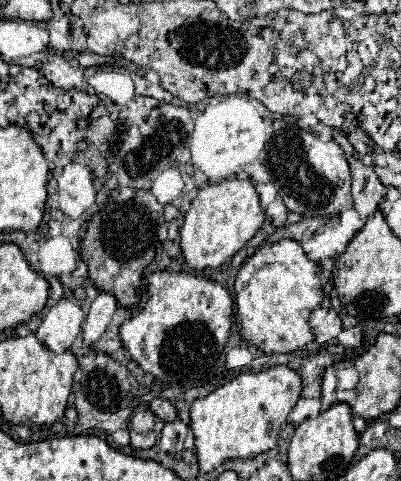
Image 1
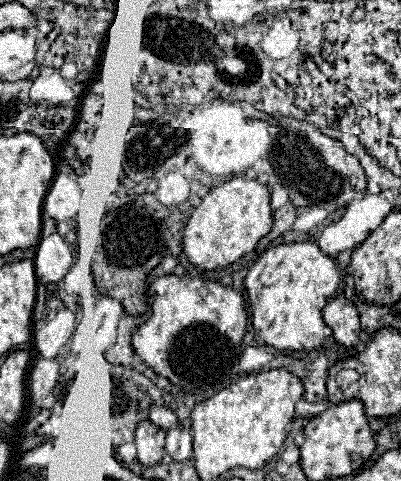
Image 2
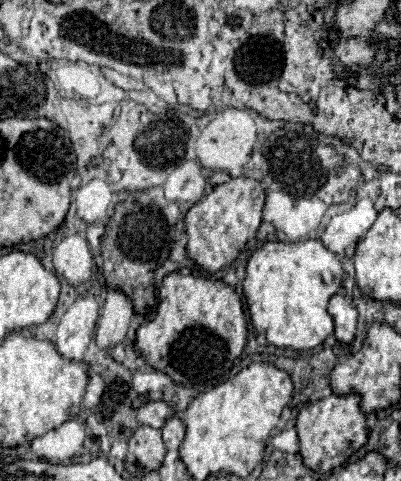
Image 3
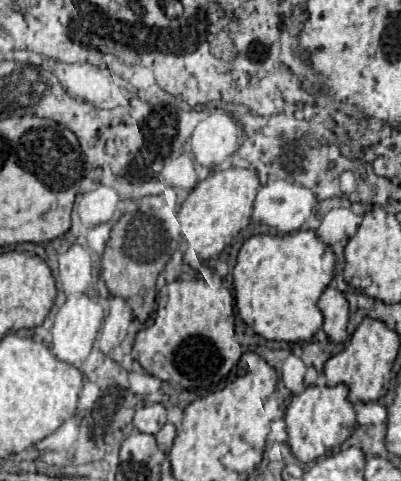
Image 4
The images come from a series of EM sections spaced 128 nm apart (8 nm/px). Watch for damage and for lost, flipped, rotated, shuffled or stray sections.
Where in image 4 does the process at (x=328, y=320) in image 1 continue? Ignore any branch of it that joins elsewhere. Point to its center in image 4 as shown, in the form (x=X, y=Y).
(x=333, y=304)

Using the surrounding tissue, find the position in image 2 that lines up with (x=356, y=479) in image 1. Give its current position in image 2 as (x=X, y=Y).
(x=374, y=474)

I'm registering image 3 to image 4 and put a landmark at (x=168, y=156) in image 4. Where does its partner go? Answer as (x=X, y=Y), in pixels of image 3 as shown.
(x=172, y=173)

